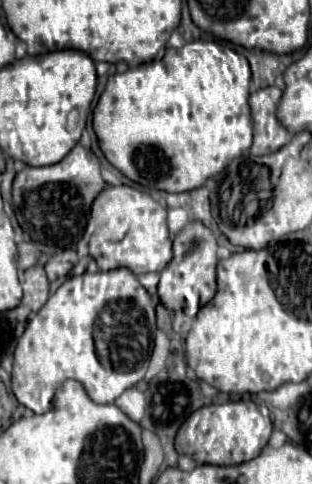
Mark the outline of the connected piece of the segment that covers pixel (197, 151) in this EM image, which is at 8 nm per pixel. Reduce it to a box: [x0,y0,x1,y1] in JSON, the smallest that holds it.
[92,28,252,193]

